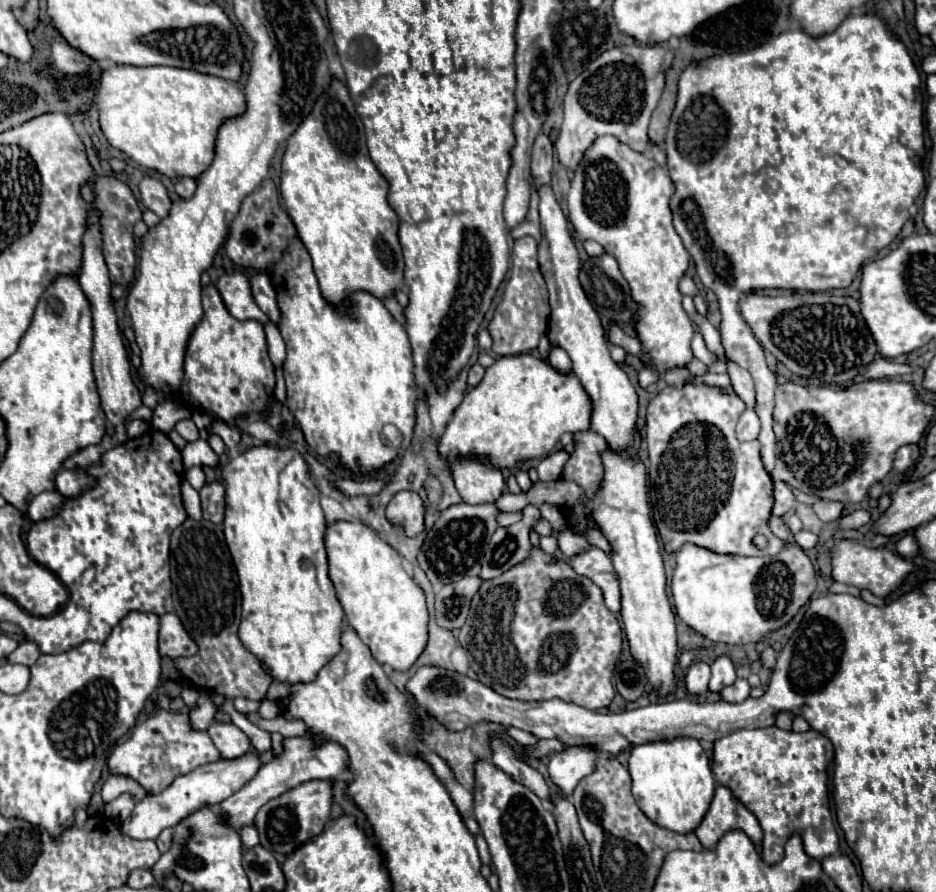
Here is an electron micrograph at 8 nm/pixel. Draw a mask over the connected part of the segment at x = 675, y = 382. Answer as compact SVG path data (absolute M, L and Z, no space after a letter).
M677 368L677 370L669 370L667 374L663 374L663 380L669 384L669 386L675 386L675 388L681 388L685 386L689 380L693 380L695 376L687 370L687 368Z

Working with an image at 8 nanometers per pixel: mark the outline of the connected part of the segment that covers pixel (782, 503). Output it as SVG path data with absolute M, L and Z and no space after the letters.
M775 482L775 506L773 506L773 514L775 516L783 516L793 508L795 496L791 492L791 488L785 482Z

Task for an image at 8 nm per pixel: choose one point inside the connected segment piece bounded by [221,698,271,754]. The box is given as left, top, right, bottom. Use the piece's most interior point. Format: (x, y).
(261, 740)

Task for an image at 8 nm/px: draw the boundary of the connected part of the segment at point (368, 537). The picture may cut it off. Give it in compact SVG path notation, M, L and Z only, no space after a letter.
M339 520L325 530L329 578L349 626L369 646L379 664L409 670L427 644L427 606L419 584L405 572L401 556L359 520Z

